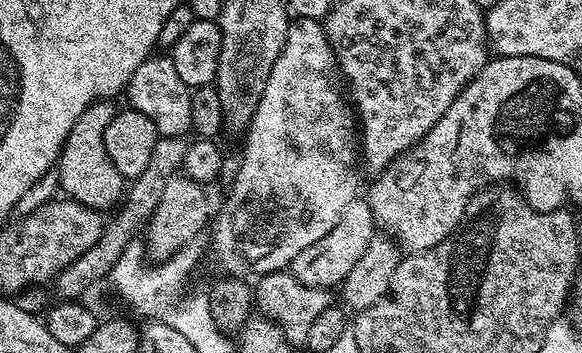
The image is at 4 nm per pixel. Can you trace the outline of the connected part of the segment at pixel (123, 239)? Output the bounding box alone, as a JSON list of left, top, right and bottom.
[54,136,187,300]

